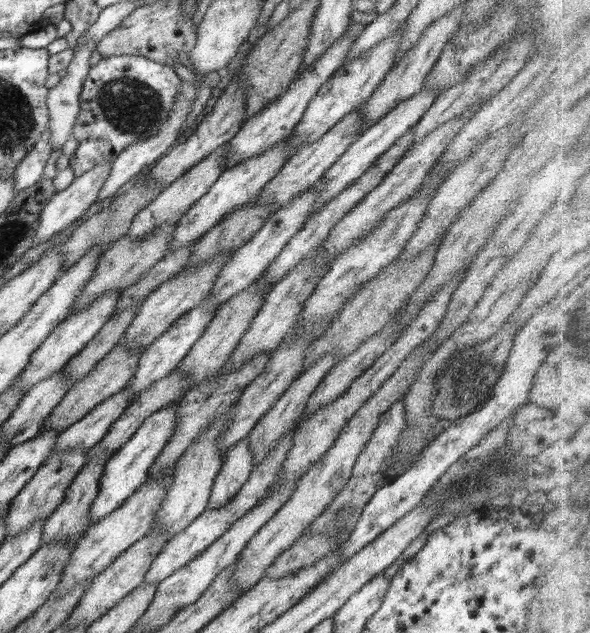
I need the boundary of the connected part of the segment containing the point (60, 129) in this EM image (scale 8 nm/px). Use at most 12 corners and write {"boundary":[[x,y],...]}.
{"boundary":[[97,43],[75,49],[64,77],[49,89],[52,150],[68,141]]}

